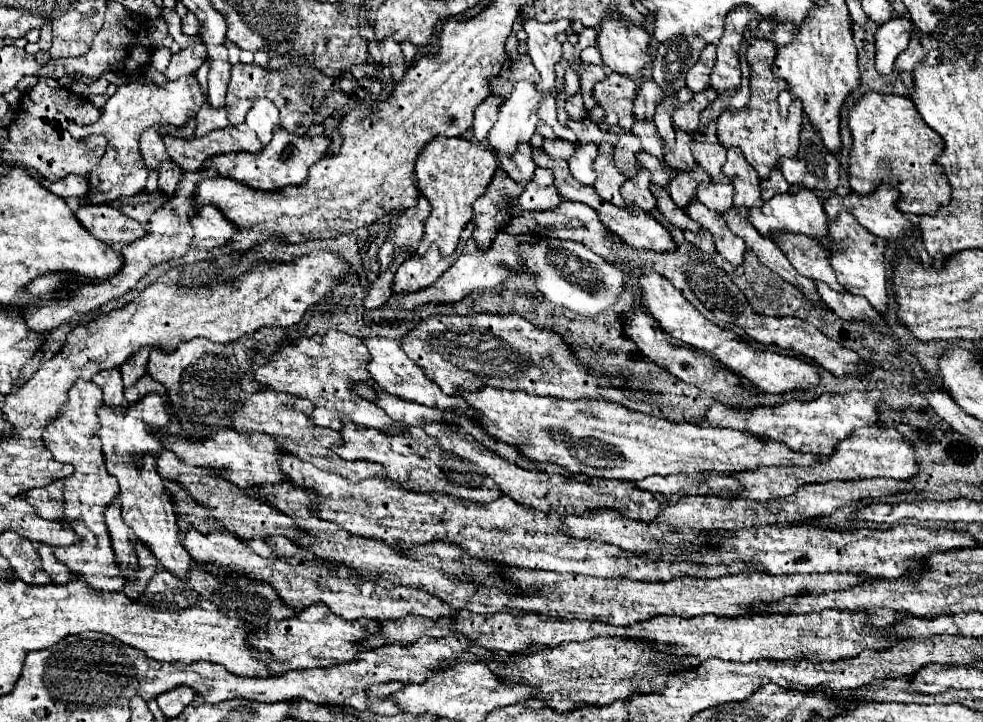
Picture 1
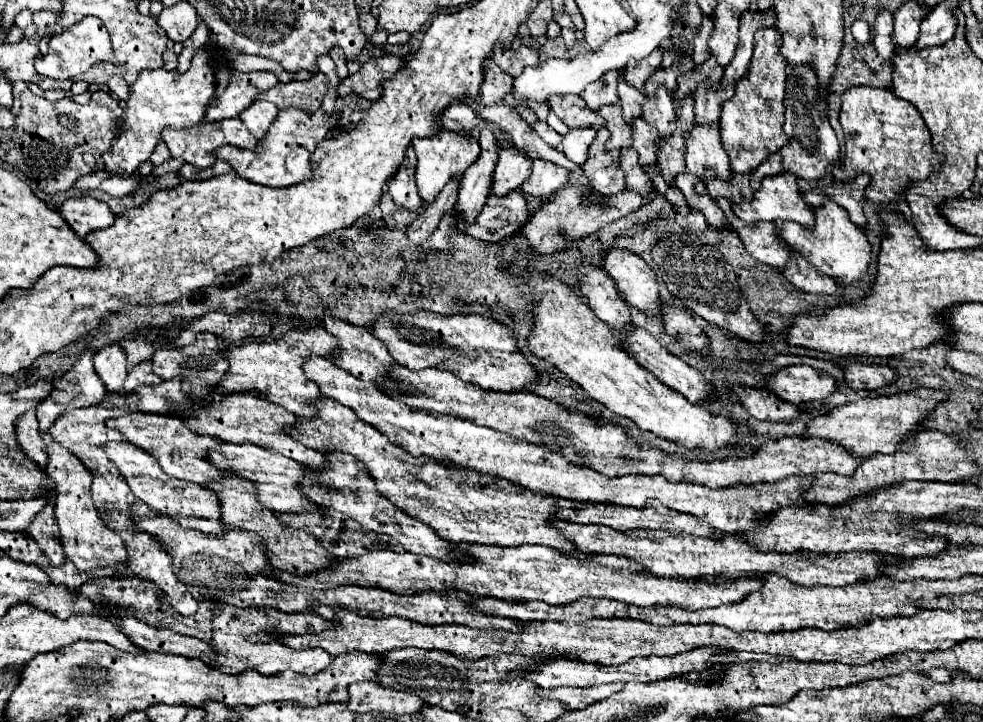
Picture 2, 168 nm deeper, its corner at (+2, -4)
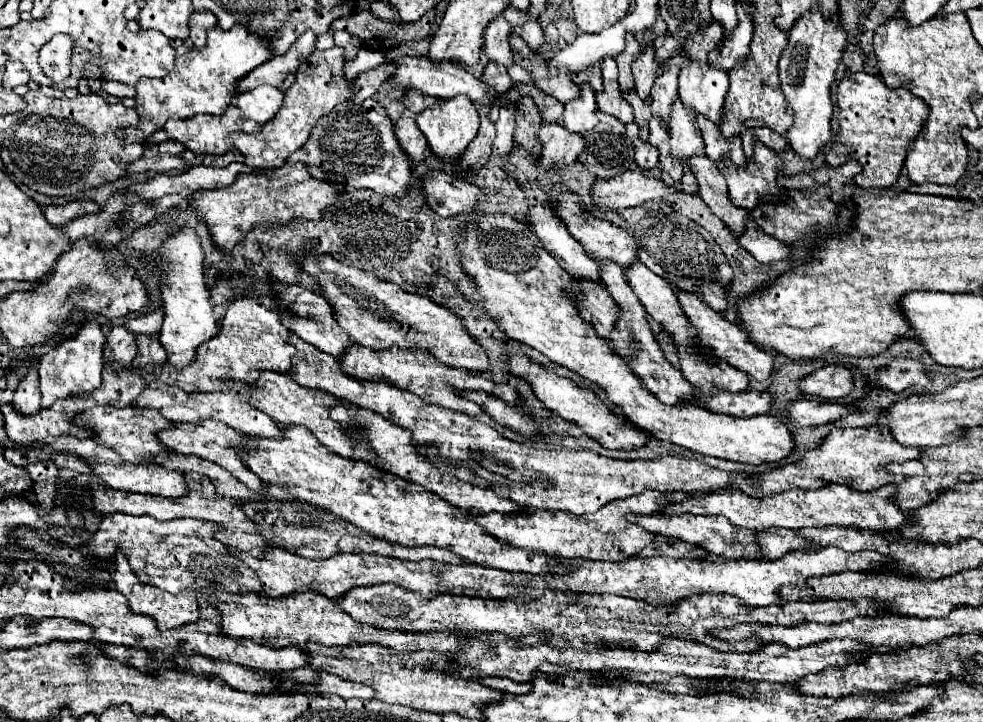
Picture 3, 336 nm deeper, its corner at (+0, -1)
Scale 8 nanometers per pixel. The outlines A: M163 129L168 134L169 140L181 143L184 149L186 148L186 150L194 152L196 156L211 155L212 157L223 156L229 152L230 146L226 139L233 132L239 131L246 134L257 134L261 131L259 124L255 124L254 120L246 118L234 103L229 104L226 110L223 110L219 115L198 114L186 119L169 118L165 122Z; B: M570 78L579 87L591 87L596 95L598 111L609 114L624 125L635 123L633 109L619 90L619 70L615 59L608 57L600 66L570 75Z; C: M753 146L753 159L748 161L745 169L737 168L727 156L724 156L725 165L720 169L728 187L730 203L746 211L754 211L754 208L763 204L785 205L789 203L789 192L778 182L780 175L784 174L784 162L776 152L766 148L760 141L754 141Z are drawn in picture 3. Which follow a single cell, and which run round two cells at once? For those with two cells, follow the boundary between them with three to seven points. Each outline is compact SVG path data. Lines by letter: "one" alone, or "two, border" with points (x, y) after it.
A: one
B: two, border (600, 66), (602, 88), (596, 95)
C: one

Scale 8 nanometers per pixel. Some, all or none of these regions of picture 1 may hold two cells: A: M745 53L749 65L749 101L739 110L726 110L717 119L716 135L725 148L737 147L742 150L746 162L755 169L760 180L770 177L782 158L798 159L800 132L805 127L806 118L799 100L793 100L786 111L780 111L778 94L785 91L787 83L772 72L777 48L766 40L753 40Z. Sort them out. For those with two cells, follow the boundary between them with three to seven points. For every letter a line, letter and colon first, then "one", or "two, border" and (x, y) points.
A: one

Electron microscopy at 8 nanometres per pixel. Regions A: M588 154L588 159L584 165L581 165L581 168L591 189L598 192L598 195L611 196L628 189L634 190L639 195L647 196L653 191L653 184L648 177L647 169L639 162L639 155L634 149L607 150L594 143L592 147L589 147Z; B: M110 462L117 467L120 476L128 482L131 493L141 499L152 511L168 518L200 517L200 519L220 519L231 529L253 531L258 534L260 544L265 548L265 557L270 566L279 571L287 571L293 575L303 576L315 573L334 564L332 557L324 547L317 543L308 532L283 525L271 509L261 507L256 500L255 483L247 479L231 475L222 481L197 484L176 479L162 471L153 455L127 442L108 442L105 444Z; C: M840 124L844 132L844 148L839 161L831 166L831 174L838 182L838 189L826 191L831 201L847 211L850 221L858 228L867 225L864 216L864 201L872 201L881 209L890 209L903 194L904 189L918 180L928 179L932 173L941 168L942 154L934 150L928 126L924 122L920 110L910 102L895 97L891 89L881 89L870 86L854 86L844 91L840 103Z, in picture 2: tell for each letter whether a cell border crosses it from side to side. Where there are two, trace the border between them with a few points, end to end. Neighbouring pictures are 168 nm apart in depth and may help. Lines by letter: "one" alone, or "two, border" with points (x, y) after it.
A: two, border (621, 150), (619, 165), (623, 170), (625, 186), (627, 188)
B: two, border (201, 484), (203, 488), (208, 488), (215, 495), (220, 507), (220, 518)
C: two, border (838, 183), (849, 181), (858, 173), (865, 173), (870, 179), (864, 189), (867, 199)

